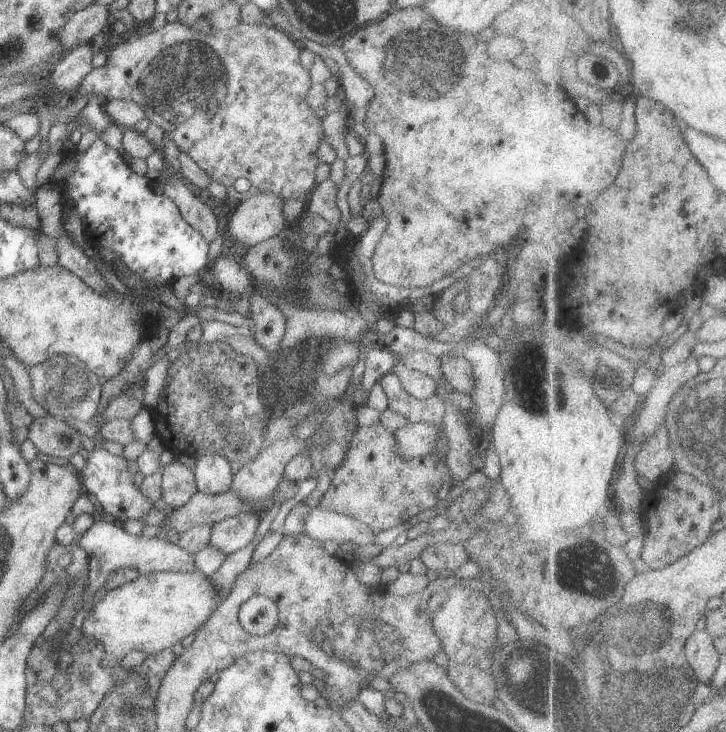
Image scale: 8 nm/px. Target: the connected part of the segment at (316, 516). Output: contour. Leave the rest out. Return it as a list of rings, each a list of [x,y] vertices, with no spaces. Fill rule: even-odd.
[[[320,506],[310,510],[308,516],[304,518],[304,528],[308,536],[315,538],[321,542],[326,540],[334,542],[350,542],[351,540],[364,540],[362,532],[358,532],[360,521],[352,520],[351,517],[336,513],[324,512]]]

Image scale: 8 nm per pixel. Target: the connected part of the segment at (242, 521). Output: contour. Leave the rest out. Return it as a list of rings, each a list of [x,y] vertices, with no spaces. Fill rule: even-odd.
[[[244,512],[214,523],[210,527],[209,545],[228,555],[246,548],[256,536],[259,515],[258,512]]]

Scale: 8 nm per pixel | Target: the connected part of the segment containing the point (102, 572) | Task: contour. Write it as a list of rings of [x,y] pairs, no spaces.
[[[96,516],[92,526],[84,534],[78,534],[74,542],[78,542],[80,547],[86,551],[89,568],[94,576],[88,582],[88,586],[84,588],[84,602],[89,606],[108,576],[114,573],[114,570],[120,570],[122,567],[130,566],[142,576],[159,572],[191,573],[197,571],[193,554],[168,541],[162,535],[157,537],[130,535],[120,523],[102,516]]]

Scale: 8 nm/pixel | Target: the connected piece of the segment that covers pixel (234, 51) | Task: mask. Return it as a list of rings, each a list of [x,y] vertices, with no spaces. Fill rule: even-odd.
[[[178,21],[167,22],[166,26],[159,29],[154,29],[152,32],[148,32],[146,36],[136,36],[131,33],[127,40],[121,41],[116,44],[110,52],[110,56],[107,57],[104,66],[93,68],[85,77],[81,86],[73,94],[74,98],[80,98],[84,95],[94,96],[100,95],[106,101],[108,100],[128,100],[135,102],[146,112],[148,119],[165,130],[165,135],[176,143],[178,148],[188,154],[196,164],[206,174],[220,182],[227,190],[227,200],[229,202],[239,203],[248,197],[264,194],[276,194],[285,201],[289,198],[293,200],[300,200],[300,202],[306,202],[309,197],[310,191],[317,185],[315,172],[316,167],[319,165],[317,157],[318,146],[320,146],[320,140],[324,138],[323,134],[323,119],[316,116],[315,108],[308,104],[307,92],[314,84],[310,79],[310,72],[307,68],[304,68],[300,62],[300,52],[302,50],[301,45],[293,40],[293,38],[280,28],[274,27],[270,22],[267,24],[246,24],[244,21],[240,21],[240,24],[236,24],[228,30],[216,30],[212,27],[212,30],[208,34],[200,34],[196,30],[192,30],[190,26],[186,24],[180,24]],[[238,178],[245,178],[250,181],[250,189],[245,192],[238,192],[234,189],[234,182]]]

